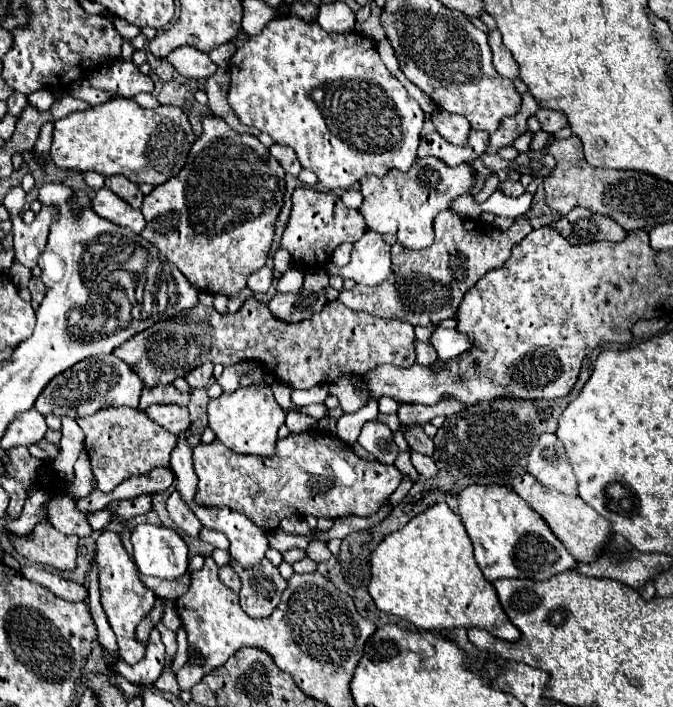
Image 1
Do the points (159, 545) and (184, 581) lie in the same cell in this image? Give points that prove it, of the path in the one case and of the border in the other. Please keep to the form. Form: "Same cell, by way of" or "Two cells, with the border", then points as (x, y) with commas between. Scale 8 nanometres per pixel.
Two cells, with the border (139, 574), (155, 577), (160, 580), (178, 580), (188, 572)

